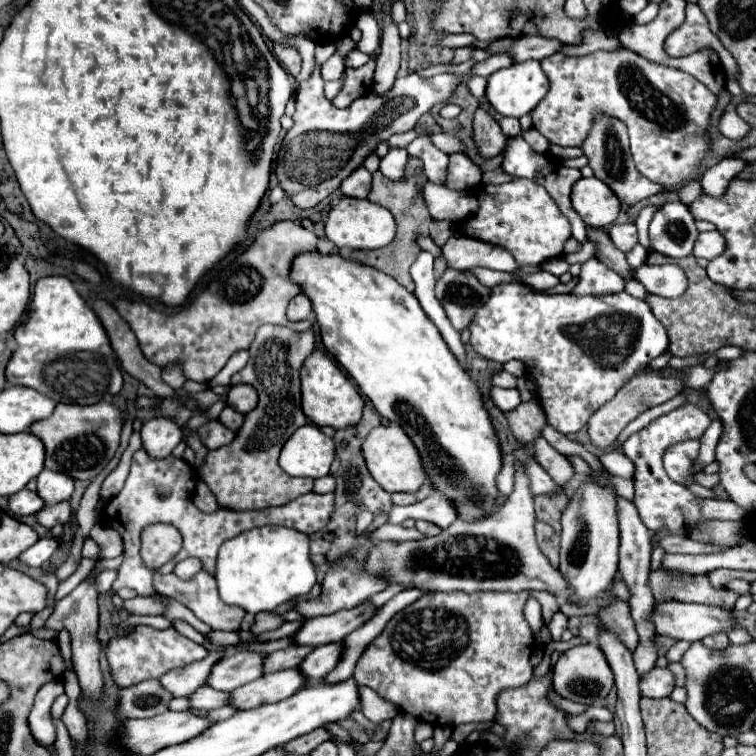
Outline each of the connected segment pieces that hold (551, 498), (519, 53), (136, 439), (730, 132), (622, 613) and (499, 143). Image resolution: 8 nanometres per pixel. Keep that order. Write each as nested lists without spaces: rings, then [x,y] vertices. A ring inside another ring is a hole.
[[[564,493],[558,495],[536,495],[536,519],[548,523],[556,533],[560,533],[560,517],[568,505],[568,497]]]
[[[524,35],[516,41],[510,39],[498,39],[490,45],[492,53],[510,53],[514,63],[522,63],[528,59],[544,59],[552,55],[554,51],[560,51],[564,47],[562,41],[556,41],[552,37],[544,35]]]
[[[136,431],[136,433],[132,433],[132,437],[130,437],[130,445],[128,445],[128,447],[126,447],[126,451],[122,453],[122,457],[120,457],[120,461],[118,461],[116,469],[114,469],[114,471],[104,479],[104,483],[102,483],[102,487],[100,487],[100,499],[110,500],[120,493],[120,489],[122,489],[122,485],[124,485],[126,477],[128,477],[130,459],[132,459],[134,451],[136,451],[136,449],[140,449],[140,447],[142,447],[142,441],[140,441],[140,433]]]
[[[733,96],[732,101],[727,106],[718,125],[719,131],[722,135],[732,140],[740,140],[749,133],[749,125],[743,122],[736,114],[735,107],[740,103],[740,101],[742,101],[742,99]]]
[[[614,601],[608,609],[602,609],[598,615],[608,629],[618,633],[618,637],[620,637],[620,641],[624,641],[626,649],[632,649],[632,651],[636,649],[638,633],[634,629],[634,621],[630,617],[626,601]]]
[[[478,109],[474,115],[474,143],[478,149],[478,155],[488,159],[494,159],[506,149],[506,137],[500,131],[494,117],[490,117],[484,109]]]

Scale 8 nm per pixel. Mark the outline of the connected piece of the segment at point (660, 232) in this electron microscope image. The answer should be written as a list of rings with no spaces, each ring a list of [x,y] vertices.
[[[682,201],[666,203],[650,221],[652,249],[670,257],[686,257],[696,241],[696,225],[688,207]]]

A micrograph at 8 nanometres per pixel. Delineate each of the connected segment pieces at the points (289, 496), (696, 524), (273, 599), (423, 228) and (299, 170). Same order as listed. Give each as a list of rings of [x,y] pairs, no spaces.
[[[264,325],[258,329],[250,345],[248,365],[232,377],[232,383],[248,383],[258,391],[258,407],[246,415],[244,425],[230,445],[206,453],[198,477],[210,487],[216,501],[224,509],[246,511],[284,505],[314,489],[312,479],[290,477],[278,465],[278,453],[288,437],[302,425],[308,425],[300,409],[300,369],[314,351],[314,331],[292,331],[280,325]]]
[[[686,403],[684,407],[678,407],[658,419],[654,419],[648,427],[634,433],[628,441],[624,441],[622,449],[624,455],[634,463],[634,505],[640,513],[642,523],[652,531],[670,531],[672,535],[692,535],[694,531],[702,531],[702,523],[706,523],[702,515],[702,499],[694,495],[688,487],[674,483],[662,467],[662,455],[664,449],[676,445],[678,441],[688,439],[700,439],[702,433],[710,427],[712,417],[704,407],[696,407]]]
[[[254,527],[222,543],[214,577],[224,603],[238,605],[248,613],[274,611],[286,601],[308,595],[316,585],[316,571],[310,559],[310,539],[288,527]]]
[[[408,157],[408,165],[404,169],[404,181],[388,181],[380,171],[374,173],[374,181],[372,181],[372,191],[368,195],[370,201],[386,207],[392,211],[394,219],[398,221],[398,231],[396,231],[396,237],[390,245],[386,245],[384,249],[378,249],[378,251],[352,251],[350,259],[356,261],[356,263],[362,263],[362,265],[368,265],[368,267],[374,267],[390,277],[394,277],[402,287],[406,287],[408,291],[414,289],[412,285],[412,279],[410,279],[410,265],[416,261],[418,253],[422,251],[420,245],[418,245],[418,237],[420,235],[430,235],[430,213],[428,213],[428,205],[424,201],[424,185],[426,185],[426,175],[422,173],[424,167],[422,167],[422,161],[418,157]]]
[[[334,43],[316,45],[316,71],[308,81],[298,85],[296,113],[292,115],[294,125],[286,133],[278,153],[276,175],[280,179],[280,185],[294,201],[294,205],[302,209],[318,205],[332,191],[336,191],[340,183],[356,167],[362,165],[364,157],[372,149],[376,149],[378,141],[388,139],[394,133],[414,129],[418,119],[428,113],[436,103],[446,101],[452,95],[456,83],[462,81],[462,77],[456,77],[452,73],[434,77],[420,77],[418,73],[410,73],[398,79],[392,91],[384,97],[370,93],[356,99],[348,109],[338,109],[324,97],[324,81],[320,77],[320,65],[330,55],[334,55],[334,51]]]

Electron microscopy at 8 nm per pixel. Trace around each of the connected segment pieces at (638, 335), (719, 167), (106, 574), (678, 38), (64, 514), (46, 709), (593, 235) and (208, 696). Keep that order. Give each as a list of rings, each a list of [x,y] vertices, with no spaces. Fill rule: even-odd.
[[[518,281],[500,283],[492,287],[492,297],[476,311],[468,329],[470,345],[480,357],[498,363],[516,359],[526,365],[526,377],[536,385],[536,395],[548,423],[564,435],[578,433],[600,405],[610,401],[632,377],[644,371],[652,359],[668,349],[666,329],[654,317],[650,305],[626,291],[604,297],[574,293],[548,295]]]
[[[726,157],[722,159],[720,163],[716,163],[714,167],[710,167],[704,177],[702,177],[702,187],[708,195],[712,197],[718,197],[726,191],[726,185],[732,177],[736,177],[742,169],[744,169],[746,161],[740,159],[740,157]]]
[[[105,570],[96,577],[96,589],[99,594],[111,589],[112,583],[117,577],[116,570]]]
[[[688,3],[684,25],[680,25],[680,29],[674,29],[672,35],[666,37],[664,51],[670,57],[684,57],[684,55],[696,53],[696,49],[716,49],[726,75],[738,81],[740,73],[738,73],[734,57],[724,49],[720,39],[710,31],[708,21],[704,13],[700,11],[700,7],[694,3]]]
[[[64,501],[64,503],[56,503],[52,507],[42,507],[36,513],[36,519],[44,529],[52,529],[58,523],[66,523],[70,519],[70,511],[72,511],[70,503]]]
[[[61,679],[43,685],[36,694],[34,704],[28,716],[28,723],[33,737],[39,745],[53,744],[56,739],[56,727],[51,720],[51,705],[56,697],[63,694],[64,684]]]
[[[592,229],[592,231],[588,233],[588,237],[598,243],[598,253],[596,253],[596,257],[598,257],[602,263],[606,263],[610,269],[614,269],[616,273],[620,273],[622,279],[626,279],[626,281],[628,281],[628,279],[634,279],[634,269],[628,265],[626,255],[612,245],[612,241],[610,241],[610,237],[608,237],[608,233],[606,233],[604,229]]]
[[[208,685],[200,687],[194,695],[190,695],[190,703],[194,709],[216,709],[222,705],[228,705],[230,701],[230,693],[222,693],[218,689],[212,689]]]

